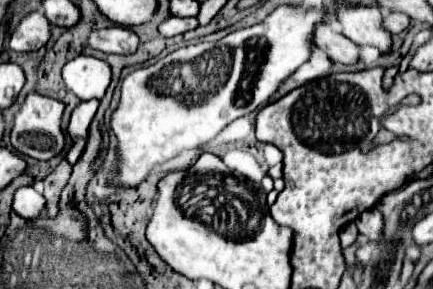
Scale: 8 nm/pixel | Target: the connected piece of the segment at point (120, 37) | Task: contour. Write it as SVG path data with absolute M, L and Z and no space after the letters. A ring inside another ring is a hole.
M110 26L90 32L88 46L108 54L132 54L138 48L138 36L124 26Z

